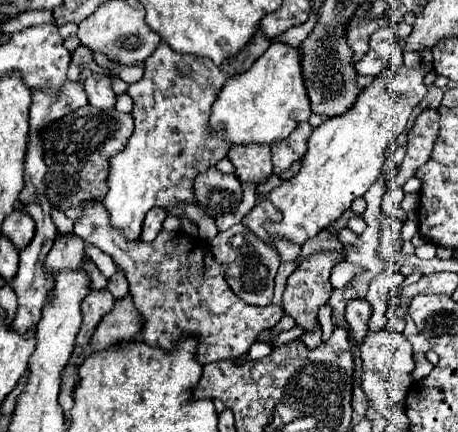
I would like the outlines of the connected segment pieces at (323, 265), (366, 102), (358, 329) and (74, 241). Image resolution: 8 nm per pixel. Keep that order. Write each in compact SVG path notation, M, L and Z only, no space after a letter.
M323 250L323 252L315 252L307 258L303 258L297 266L297 270L287 278L287 288L283 292L283 312L287 316L291 316L295 320L295 324L303 330L303 334L307 332L313 332L319 328L319 318L317 318L317 312L321 306L325 306L331 298L331 292L333 292L333 286L331 286L331 270L335 264L339 264L343 258L343 254L339 254L337 250Z
M423 62L421 68L385 68L367 88L363 88L349 112L327 118L313 130L309 148L301 160L301 170L267 196L283 214L281 222L267 226L273 236L303 244L331 226L357 196L367 192L381 174L385 150L405 130L413 108L425 98L427 86L423 78L431 70L433 66L427 62Z
M361 298L349 300L345 316L347 316L347 322L351 326L353 338L361 344L365 334L367 334L367 322L369 322L369 316L371 316L371 306L367 304L367 300L361 300Z
M73 232L71 234L59 234L55 238L51 252L45 258L45 268L55 270L55 272L61 272L67 268L71 268L71 270L79 268L83 254L85 254L83 248L85 248L85 242L79 236L75 236Z

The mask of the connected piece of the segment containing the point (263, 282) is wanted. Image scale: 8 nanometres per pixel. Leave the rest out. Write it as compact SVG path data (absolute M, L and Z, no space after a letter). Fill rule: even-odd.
M237 224L237 226L229 228L227 232L217 234L209 242L209 246L211 246L211 252L215 254L215 258L227 266L227 282L229 282L231 290L237 296L241 296L247 304L255 304L255 306L271 304L271 298L273 298L273 278L275 278L277 268L281 264L279 252L273 246L269 246L263 240L259 240L243 224Z

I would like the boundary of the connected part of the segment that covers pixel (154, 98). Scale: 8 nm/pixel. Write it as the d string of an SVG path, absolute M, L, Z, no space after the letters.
M257 28L255 38L251 38L247 48L219 66L195 54L179 54L169 46L159 46L159 50L147 58L143 78L127 90L133 98L135 132L129 138L127 148L111 158L107 180L109 192L103 198L103 204L111 214L111 224L129 240L139 240L143 218L151 208L167 208L175 202L195 202L191 186L193 178L205 170L205 160L209 168L229 152L223 140L207 136L207 128L211 128L211 104L221 92L225 80L245 72L269 48L269 44L271 40L263 36L261 28Z

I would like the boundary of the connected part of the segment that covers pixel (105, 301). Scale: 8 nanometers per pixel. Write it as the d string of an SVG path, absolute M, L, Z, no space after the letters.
M91 290L91 294L83 300L83 324L77 334L75 344L77 346L87 346L91 342L91 336L99 324L99 320L111 312L115 304L115 298L111 296L109 290Z

